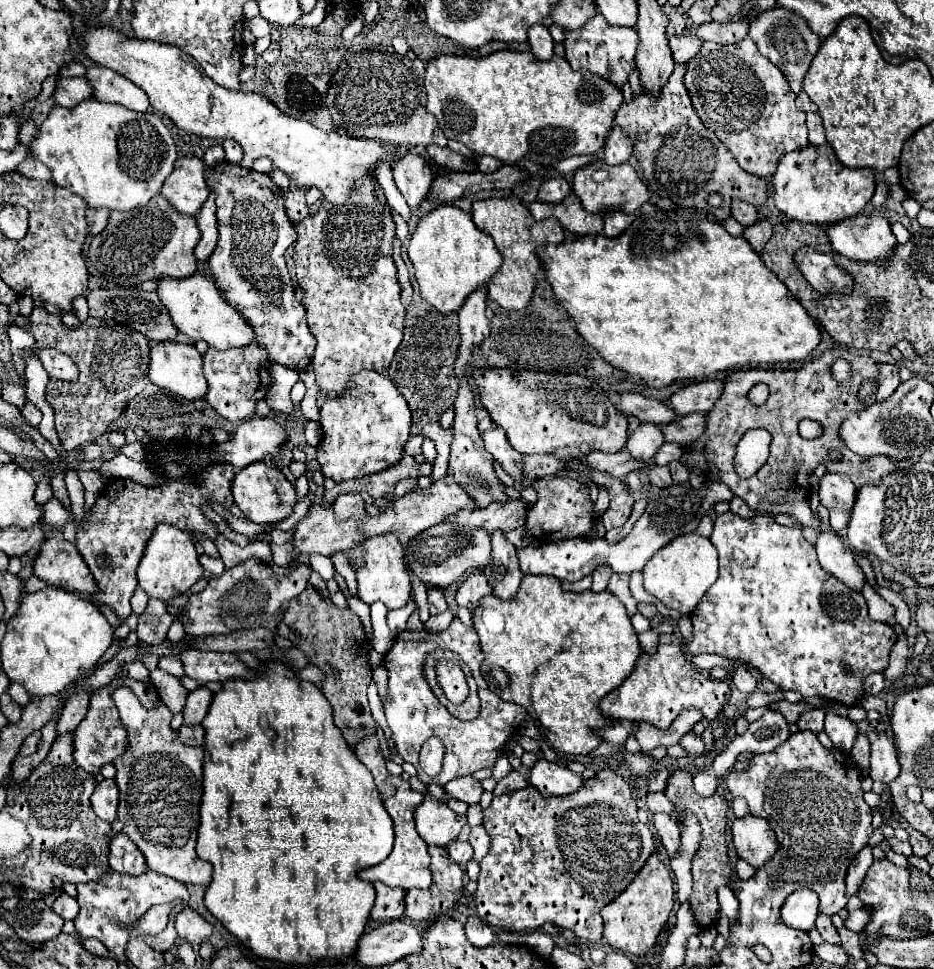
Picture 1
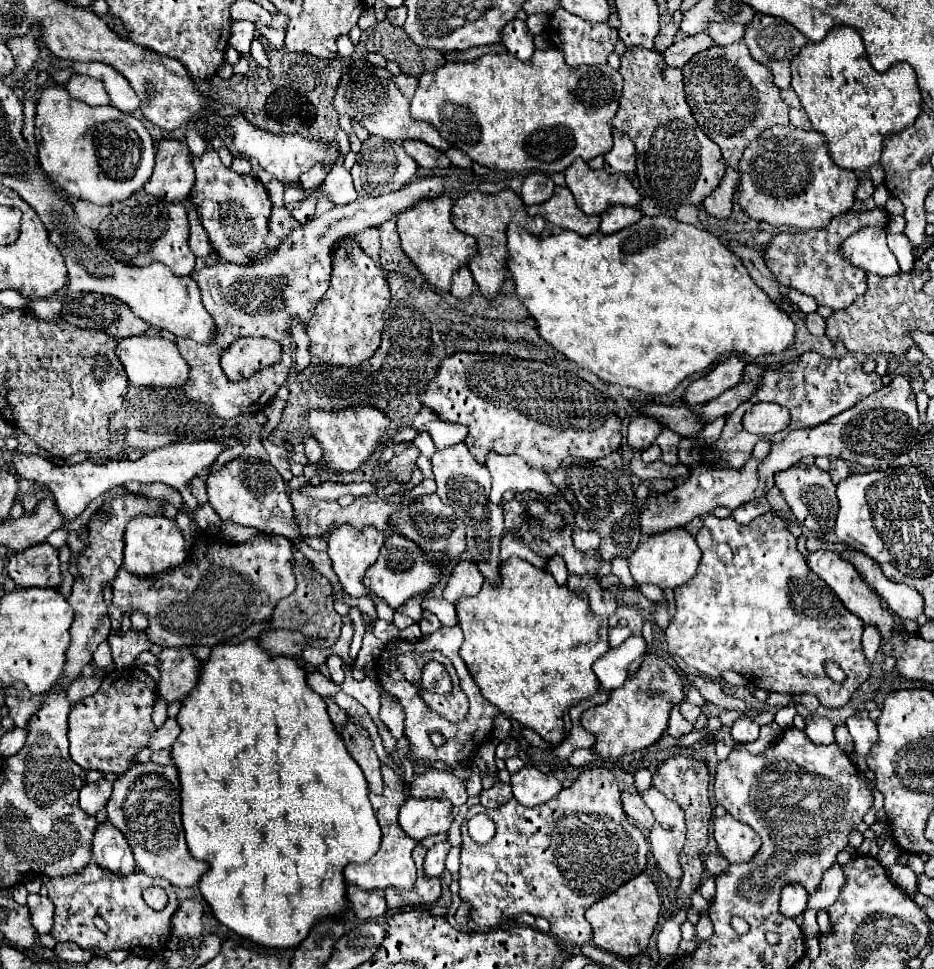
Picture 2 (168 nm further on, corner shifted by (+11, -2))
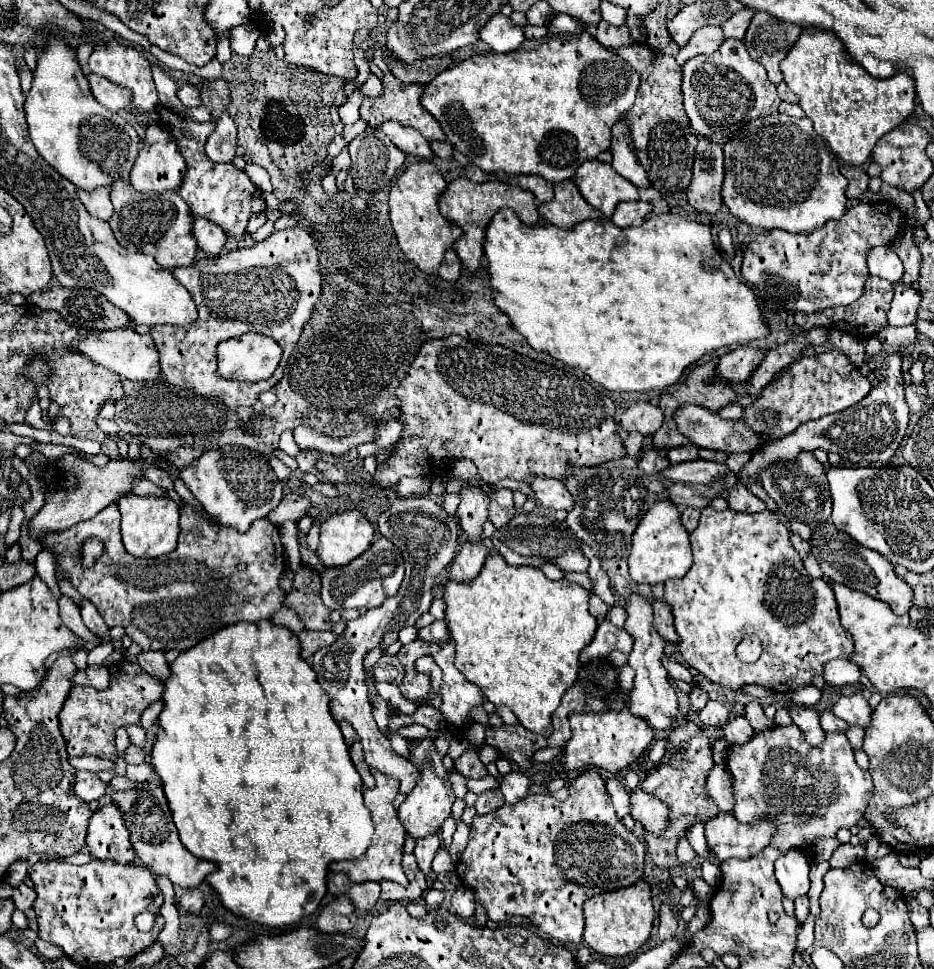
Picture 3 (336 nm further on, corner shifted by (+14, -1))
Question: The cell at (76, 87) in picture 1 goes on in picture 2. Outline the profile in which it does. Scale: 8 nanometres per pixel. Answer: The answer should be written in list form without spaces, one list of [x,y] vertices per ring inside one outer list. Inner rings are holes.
[[[74,75],[66,83],[66,89],[74,99],[80,99],[88,105],[110,105],[108,93],[104,91],[104,83],[88,75]]]

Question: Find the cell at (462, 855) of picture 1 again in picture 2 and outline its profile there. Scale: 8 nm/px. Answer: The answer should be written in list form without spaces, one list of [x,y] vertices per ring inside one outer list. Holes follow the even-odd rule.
[[[446,841],[444,843],[436,843],[432,849],[428,849],[426,859],[424,859],[424,877],[426,879],[442,875],[448,849],[450,849],[450,843],[446,843]]]

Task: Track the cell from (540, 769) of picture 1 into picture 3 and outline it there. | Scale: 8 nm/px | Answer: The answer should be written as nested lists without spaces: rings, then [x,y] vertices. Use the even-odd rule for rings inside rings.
[[[509,772],[503,776],[503,782],[499,788],[505,796],[505,802],[513,804],[513,802],[519,802],[521,798],[525,798],[529,794],[531,784],[533,782],[523,772]]]

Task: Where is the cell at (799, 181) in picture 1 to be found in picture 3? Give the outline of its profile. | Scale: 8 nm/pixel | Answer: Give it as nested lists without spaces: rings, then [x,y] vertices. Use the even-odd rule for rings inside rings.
[[[775,114],[769,118],[753,120],[751,124],[731,138],[725,146],[725,182],[723,182],[723,202],[739,220],[765,228],[765,230],[787,230],[795,234],[805,234],[813,228],[823,226],[833,218],[841,218],[847,210],[847,180],[839,172],[837,156],[827,148],[825,140],[815,132],[809,118],[789,118],[785,114]]]

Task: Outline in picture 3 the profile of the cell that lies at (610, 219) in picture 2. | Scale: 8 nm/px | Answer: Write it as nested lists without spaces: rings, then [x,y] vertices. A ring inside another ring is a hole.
[[[621,202],[615,208],[615,214],[611,216],[611,222],[619,228],[629,228],[633,224],[637,224],[639,220],[645,220],[651,212],[651,204],[649,202]]]

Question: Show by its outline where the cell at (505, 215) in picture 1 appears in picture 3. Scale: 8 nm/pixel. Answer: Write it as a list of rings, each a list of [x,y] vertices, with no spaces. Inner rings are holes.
[[[457,178],[453,180],[443,198],[439,198],[439,208],[441,214],[449,220],[455,222],[457,226],[461,226],[463,236],[459,242],[455,242],[455,252],[461,258],[461,262],[465,264],[465,268],[469,272],[477,272],[483,268],[483,242],[485,242],[485,230],[491,222],[491,218],[501,210],[501,208],[511,208],[523,224],[527,226],[535,226],[539,220],[537,214],[537,206],[535,206],[535,198],[533,194],[529,194],[529,190],[521,190],[519,186],[509,186],[503,182],[483,182],[483,184],[475,184],[467,178]]]

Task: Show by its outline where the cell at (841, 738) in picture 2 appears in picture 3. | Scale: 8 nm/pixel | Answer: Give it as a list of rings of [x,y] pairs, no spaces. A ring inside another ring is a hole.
[[[825,710],[821,714],[821,726],[827,730],[827,732],[847,732],[847,722],[843,722],[841,718],[837,718],[831,710]]]

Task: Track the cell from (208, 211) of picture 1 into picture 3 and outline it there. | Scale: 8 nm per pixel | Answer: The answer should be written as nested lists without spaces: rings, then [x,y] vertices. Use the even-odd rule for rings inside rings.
[[[197,218],[195,220],[193,234],[197,238],[197,246],[207,254],[219,254],[223,244],[225,244],[225,240],[227,240],[227,234],[219,226],[213,226],[205,218]]]

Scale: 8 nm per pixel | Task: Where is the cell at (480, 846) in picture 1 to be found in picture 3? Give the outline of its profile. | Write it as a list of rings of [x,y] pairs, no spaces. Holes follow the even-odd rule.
[[[441,846],[435,854],[435,860],[433,860],[433,872],[435,874],[451,874],[455,870],[455,862],[451,858],[451,854],[447,852],[445,846]]]

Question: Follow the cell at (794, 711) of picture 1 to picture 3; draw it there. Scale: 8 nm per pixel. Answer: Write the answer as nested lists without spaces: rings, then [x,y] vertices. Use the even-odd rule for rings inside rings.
[[[665,656],[665,658],[663,658],[663,666],[665,666],[665,670],[669,672],[669,676],[671,676],[673,680],[685,680],[685,682],[691,684],[691,686],[699,686],[699,684],[693,680],[693,676],[691,676],[691,672],[687,670],[687,666],[683,666],[681,662]]]

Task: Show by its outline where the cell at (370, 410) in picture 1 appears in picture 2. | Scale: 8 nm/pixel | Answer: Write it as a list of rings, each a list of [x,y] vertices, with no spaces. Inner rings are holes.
[[[368,405],[344,409],[344,411],[320,411],[314,409],[308,415],[308,427],[316,441],[320,441],[324,449],[324,461],[328,463],[328,471],[356,471],[380,445],[386,437],[388,417]]]

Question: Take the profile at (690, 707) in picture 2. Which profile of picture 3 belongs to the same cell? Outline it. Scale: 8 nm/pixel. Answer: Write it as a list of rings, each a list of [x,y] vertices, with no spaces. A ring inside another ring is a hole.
[[[693,688],[691,694],[689,694],[689,700],[691,700],[691,710],[693,712],[701,712],[705,708],[705,704],[709,702],[707,692],[703,688]]]

